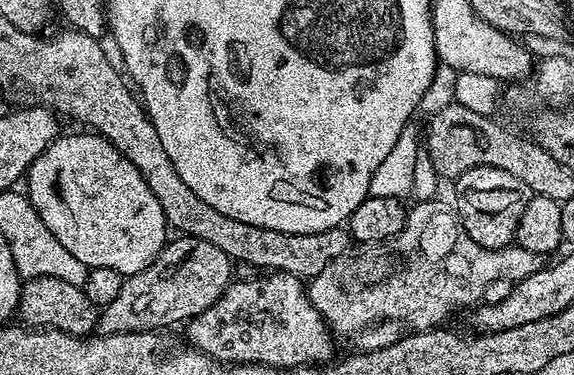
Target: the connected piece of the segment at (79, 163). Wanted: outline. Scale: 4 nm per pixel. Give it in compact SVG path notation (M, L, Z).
M81 131L85 133L69 133L66 132L57 140L50 143L42 154L35 159L27 172L27 180L29 179L29 189L27 188L27 196L29 202L35 207L35 211L39 215L39 219L43 219L43 223L47 227L47 231L51 231L51 235L55 235L55 239L59 239L59 243L63 243L63 247L67 247L67 251L71 251L71 255L75 255L75 259L79 259L79 263L85 265L86 270L98 269L99 267L107 267L111 271L122 274L125 277L135 275L139 271L148 268L149 264L156 260L161 254L161 250L167 244L167 226L165 224L165 216L163 215L163 207L159 207L159 199L155 199L155 194L151 192L151 187L147 187L147 183L143 183L143 175L139 175L139 171L135 167L135 163L131 163L131 159L127 159L120 151L110 143L107 138L101 136L96 131Z

